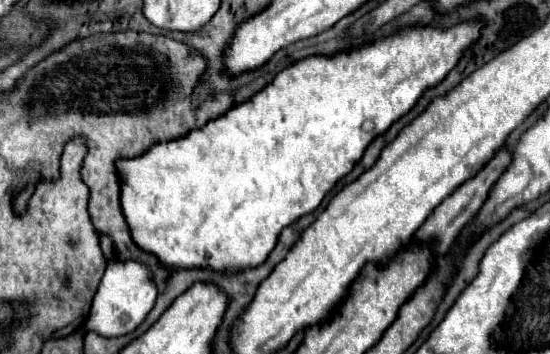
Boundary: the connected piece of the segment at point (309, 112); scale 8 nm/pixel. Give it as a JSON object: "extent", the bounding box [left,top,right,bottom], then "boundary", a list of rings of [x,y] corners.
{"extent":[120,19,484,271],"boundary":[[[476,19],[476,21],[466,21],[460,23],[452,29],[436,29],[436,27],[404,27],[398,29],[394,35],[388,37],[380,37],[374,43],[364,43],[360,47],[354,49],[346,49],[346,51],[338,51],[332,55],[314,55],[314,57],[306,57],[302,61],[296,61],[294,65],[282,69],[272,83],[268,83],[262,91],[258,91],[252,99],[234,105],[232,109],[228,109],[228,113],[224,113],[224,117],[218,117],[216,121],[208,121],[208,125],[204,125],[204,129],[192,131],[186,137],[168,141],[168,143],[156,143],[148,153],[136,157],[136,159],[126,159],[122,161],[120,173],[122,173],[122,211],[126,215],[132,239],[146,251],[154,253],[164,265],[172,267],[172,269],[192,269],[192,267],[210,267],[210,269],[218,269],[218,271],[226,271],[226,269],[244,269],[244,267],[256,267],[260,263],[266,261],[268,253],[274,249],[276,239],[280,235],[280,231],[284,227],[288,227],[290,223],[294,223],[296,219],[300,219],[302,215],[312,213],[320,201],[326,197],[326,193],[342,179],[346,177],[354,165],[362,159],[366,147],[384,131],[390,129],[390,125],[394,121],[398,121],[404,113],[408,113],[416,101],[422,97],[422,93],[430,87],[436,87],[448,73],[450,69],[460,61],[460,57],[464,55],[464,51],[478,41],[480,37],[480,29],[484,27],[484,21]]]}

